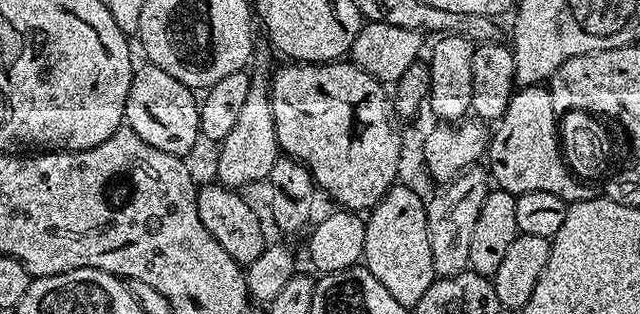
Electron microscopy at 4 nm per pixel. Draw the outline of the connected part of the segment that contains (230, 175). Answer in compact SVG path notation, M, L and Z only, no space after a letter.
M255 48L252 54L253 69L250 73L250 90L246 102L236 119L236 127L232 127L232 131L228 131L228 135L220 143L219 149L222 150L218 153L217 180L227 189L235 191L241 190L243 188L241 185L250 185L253 181L265 182L266 176L272 171L272 163L276 163L276 159L280 156L270 102L271 74L268 70L271 68L271 50L266 49Z

